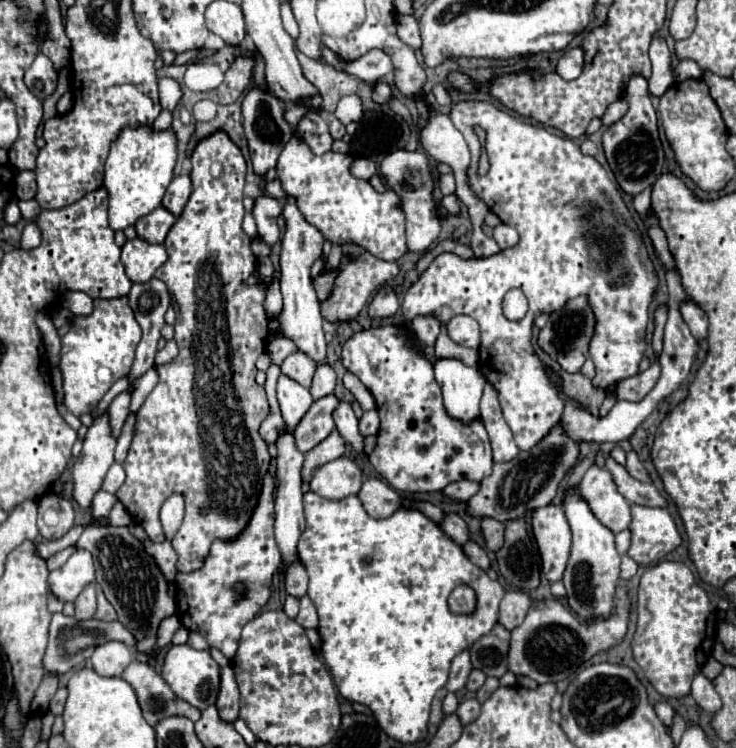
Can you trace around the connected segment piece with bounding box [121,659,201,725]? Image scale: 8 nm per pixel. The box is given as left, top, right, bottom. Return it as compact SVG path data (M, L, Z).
M135 659L121 677L133 685L139 705L143 709L143 717L149 721L149 725L155 725L169 715L183 715L191 721L197 721L201 717L201 711L179 699L167 685L167 681L149 665Z

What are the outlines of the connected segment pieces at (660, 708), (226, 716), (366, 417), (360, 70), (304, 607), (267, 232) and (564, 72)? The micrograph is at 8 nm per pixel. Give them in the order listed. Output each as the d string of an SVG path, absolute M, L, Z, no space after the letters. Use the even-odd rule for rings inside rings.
M657 701L655 703L655 711L659 715L659 719L667 725L667 729L671 727L671 717L673 717L673 707L667 701Z
M231 667L221 669L221 691L217 697L217 711L225 723L235 723L239 717L239 689Z
M375 409L373 411L365 411L363 417L359 419L359 431L361 431L361 435L363 437L375 435L377 429L379 429L379 415L377 415L377 411Z
M323 49L323 57L329 65L335 65L337 69L343 69L349 75L355 75L357 79L361 79L365 83L375 83L381 77L385 77L389 71L393 71L393 63L383 51L369 51L367 55L359 57L357 61L349 63L349 65L341 65L341 61L337 61L337 57L333 57L333 53L329 53L329 49Z
M305 595L301 597L301 609L299 609L299 615L295 617L295 621L305 627L305 629L317 629L319 625L319 617L317 617L317 609L313 605L313 601Z
M261 193L255 197L255 207L253 207L253 217L259 229L259 237L267 245L275 245L281 239L281 231L277 225L277 217L281 215L281 205L275 197Z
M579 47L565 51L557 63L557 73L567 81L577 79L581 75L581 69L583 69L583 51Z

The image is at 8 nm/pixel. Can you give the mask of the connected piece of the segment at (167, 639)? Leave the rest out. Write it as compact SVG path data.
M173 615L173 617L167 617L161 625L159 625L159 633L157 633L157 645L159 645L159 649L163 649L163 647L167 647L171 641L173 641L173 635L175 635L175 631L181 627L181 621L179 621L179 617L177 615Z

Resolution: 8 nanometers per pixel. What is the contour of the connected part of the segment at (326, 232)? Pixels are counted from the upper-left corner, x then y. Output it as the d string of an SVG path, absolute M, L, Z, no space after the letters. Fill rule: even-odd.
M293 133L279 155L277 177L281 179L285 193L297 199L297 205L305 219L315 225L325 239L339 245L353 241L373 255L397 255L397 259L403 257L407 253L407 245L405 217L399 207L399 197L393 191L375 193L367 181L351 177L351 161L351 155L335 151L315 155L311 153L305 139Z

